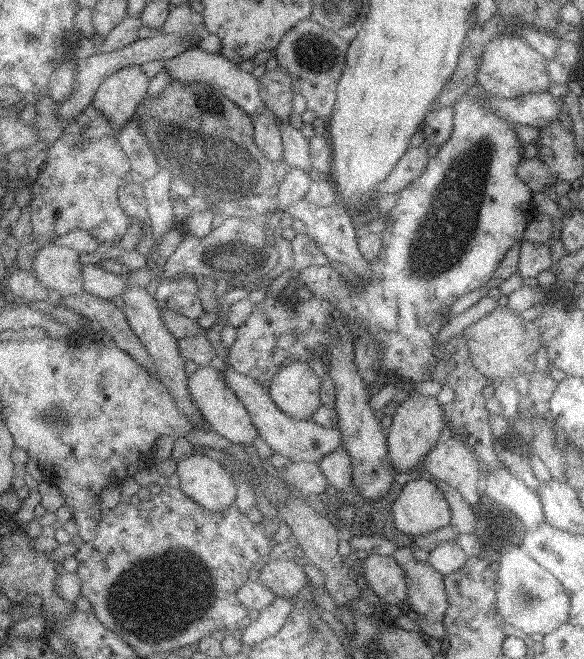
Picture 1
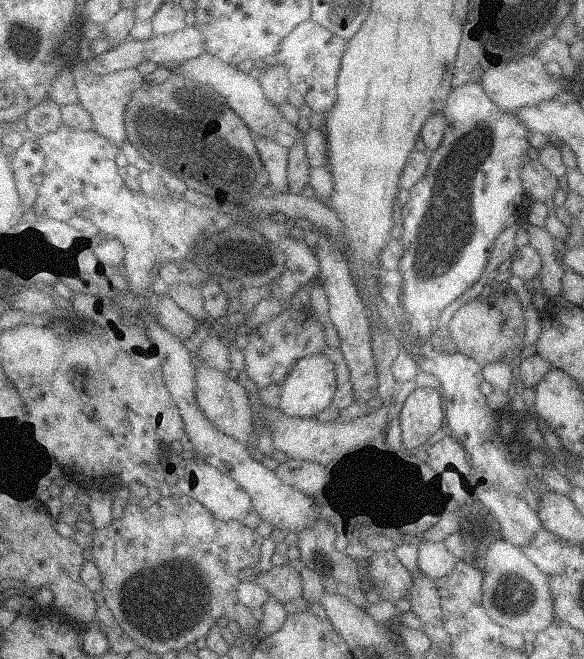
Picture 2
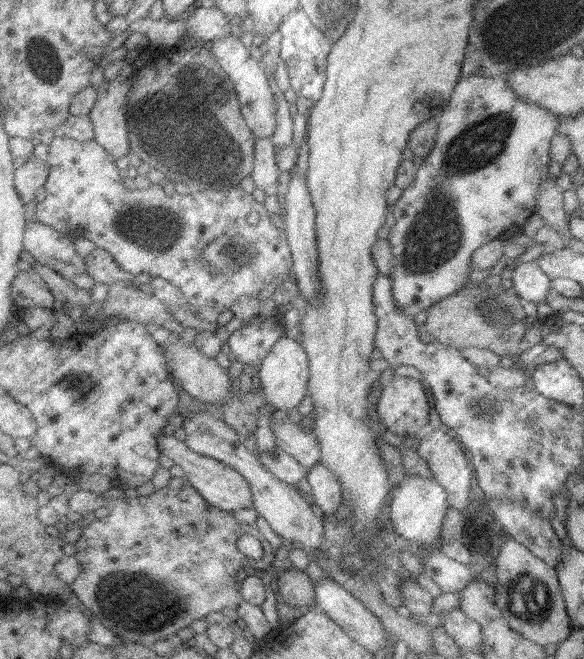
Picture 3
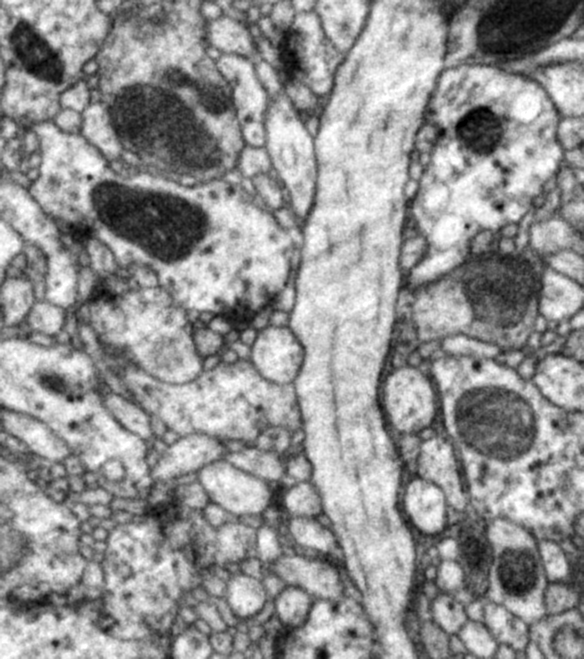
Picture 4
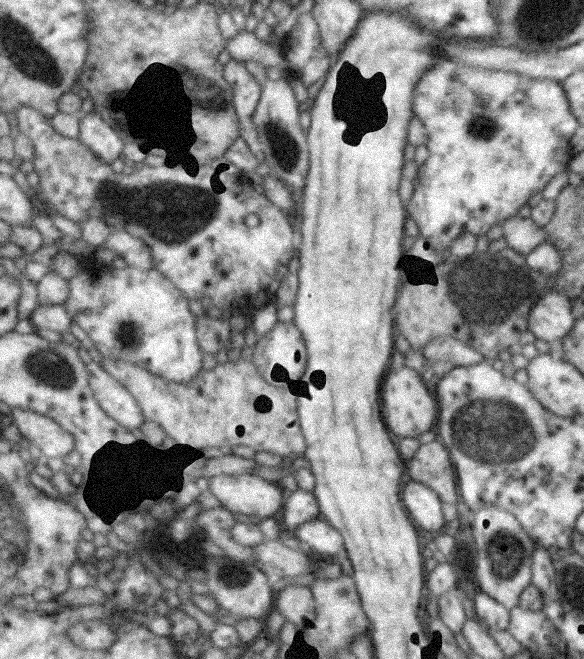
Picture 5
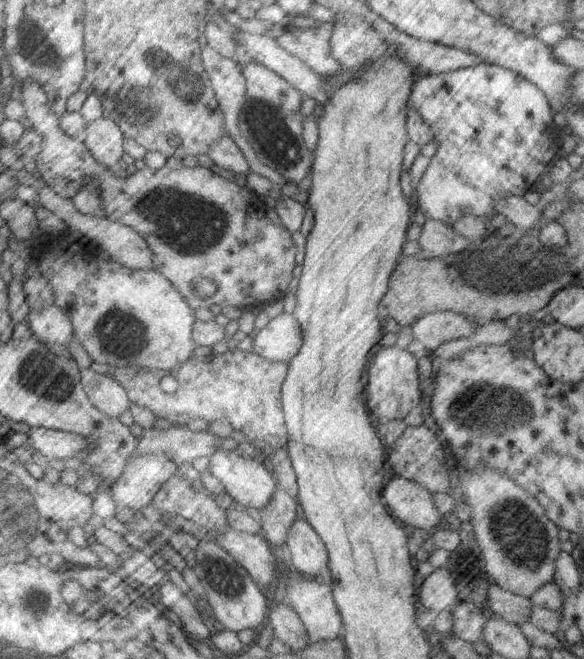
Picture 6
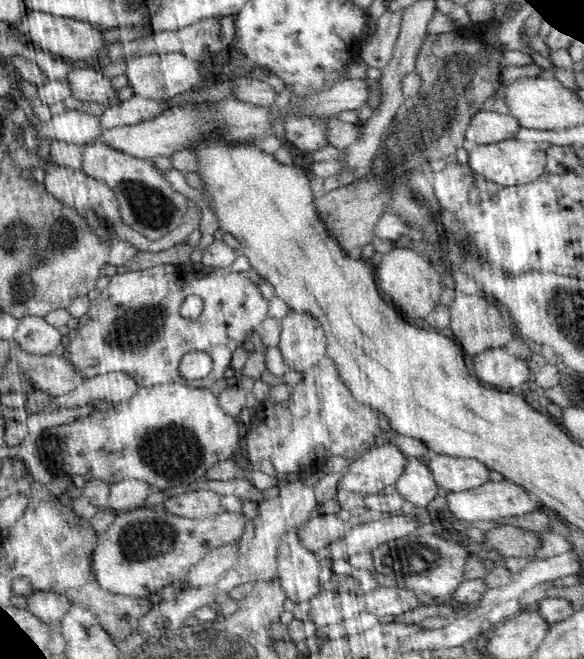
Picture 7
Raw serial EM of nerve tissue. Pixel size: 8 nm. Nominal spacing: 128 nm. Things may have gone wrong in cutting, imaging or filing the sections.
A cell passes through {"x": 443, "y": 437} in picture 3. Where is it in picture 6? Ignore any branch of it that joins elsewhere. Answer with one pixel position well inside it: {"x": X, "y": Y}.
{"x": 417, "y": 456}

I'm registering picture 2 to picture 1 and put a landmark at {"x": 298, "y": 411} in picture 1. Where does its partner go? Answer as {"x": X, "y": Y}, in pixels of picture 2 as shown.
{"x": 314, "y": 413}

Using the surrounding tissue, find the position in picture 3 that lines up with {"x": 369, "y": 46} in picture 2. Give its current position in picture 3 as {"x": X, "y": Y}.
{"x": 354, "y": 47}

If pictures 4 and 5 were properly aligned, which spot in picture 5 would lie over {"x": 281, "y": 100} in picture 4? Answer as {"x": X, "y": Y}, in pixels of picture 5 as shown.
{"x": 279, "y": 100}

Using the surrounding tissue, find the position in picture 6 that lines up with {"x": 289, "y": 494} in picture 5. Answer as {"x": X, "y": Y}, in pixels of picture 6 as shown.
{"x": 272, "y": 483}

